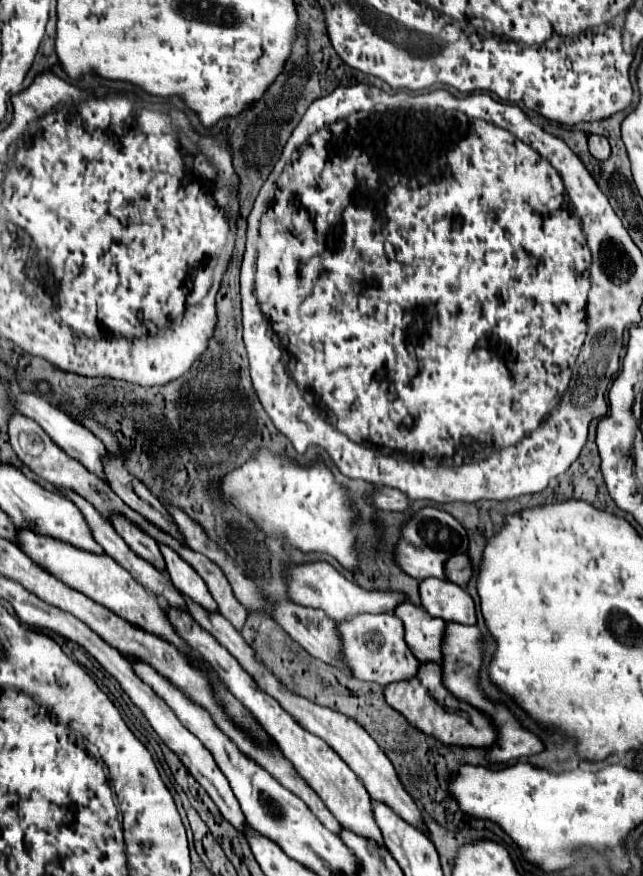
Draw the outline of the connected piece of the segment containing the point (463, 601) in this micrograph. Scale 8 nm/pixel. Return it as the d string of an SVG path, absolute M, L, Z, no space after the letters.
M435 577L421 581L421 601L423 601L423 607L427 609L429 615L441 617L443 621L455 621L455 623L461 623L461 625L475 625L477 623L475 603L473 603L471 595L455 583L441 581L441 579L435 579Z

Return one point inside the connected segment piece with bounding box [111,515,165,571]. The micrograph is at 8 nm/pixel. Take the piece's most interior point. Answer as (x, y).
(143, 545)

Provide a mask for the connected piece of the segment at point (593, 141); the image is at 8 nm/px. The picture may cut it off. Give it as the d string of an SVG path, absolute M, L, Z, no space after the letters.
M589 135L589 151L595 159L605 161L611 155L611 145L603 135Z

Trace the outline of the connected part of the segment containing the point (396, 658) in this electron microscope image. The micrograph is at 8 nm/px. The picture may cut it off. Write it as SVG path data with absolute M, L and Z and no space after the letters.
M363 613L363 615L357 615L349 621L343 621L339 625L339 633L341 633L343 647L345 647L343 659L357 679L373 681L379 685L389 685L389 683L413 679L417 675L417 669L421 663L417 661L417 657L411 653L409 645L405 643L403 623L395 615L391 615L391 613L385 613L385 615Z

